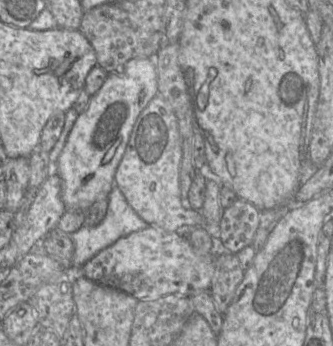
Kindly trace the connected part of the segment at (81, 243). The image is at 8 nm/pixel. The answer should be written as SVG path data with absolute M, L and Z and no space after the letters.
M115 183L108 199L108 209L101 223L96 226L83 225L76 232L69 234L74 243L71 265L74 276L79 275L83 265L101 250L118 239L149 226L129 205Z

